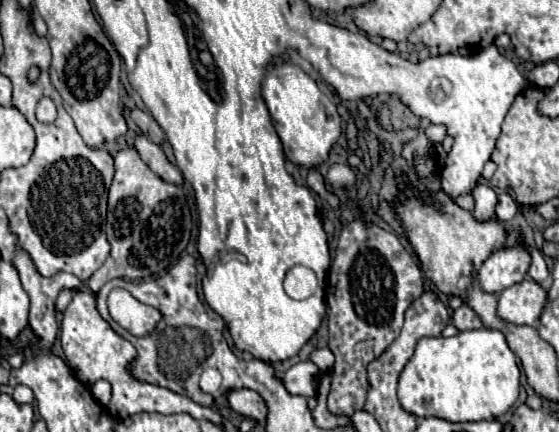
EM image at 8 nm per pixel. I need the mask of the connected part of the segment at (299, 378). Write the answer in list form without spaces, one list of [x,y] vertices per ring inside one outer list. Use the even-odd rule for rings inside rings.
[[[301,361],[293,367],[289,367],[283,375],[283,385],[291,395],[313,397],[315,389],[317,389],[315,381],[319,383],[319,369],[311,361]]]

